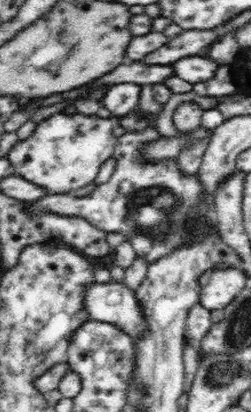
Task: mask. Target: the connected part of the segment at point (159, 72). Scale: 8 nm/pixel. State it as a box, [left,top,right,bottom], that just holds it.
[95,60,173,85]

